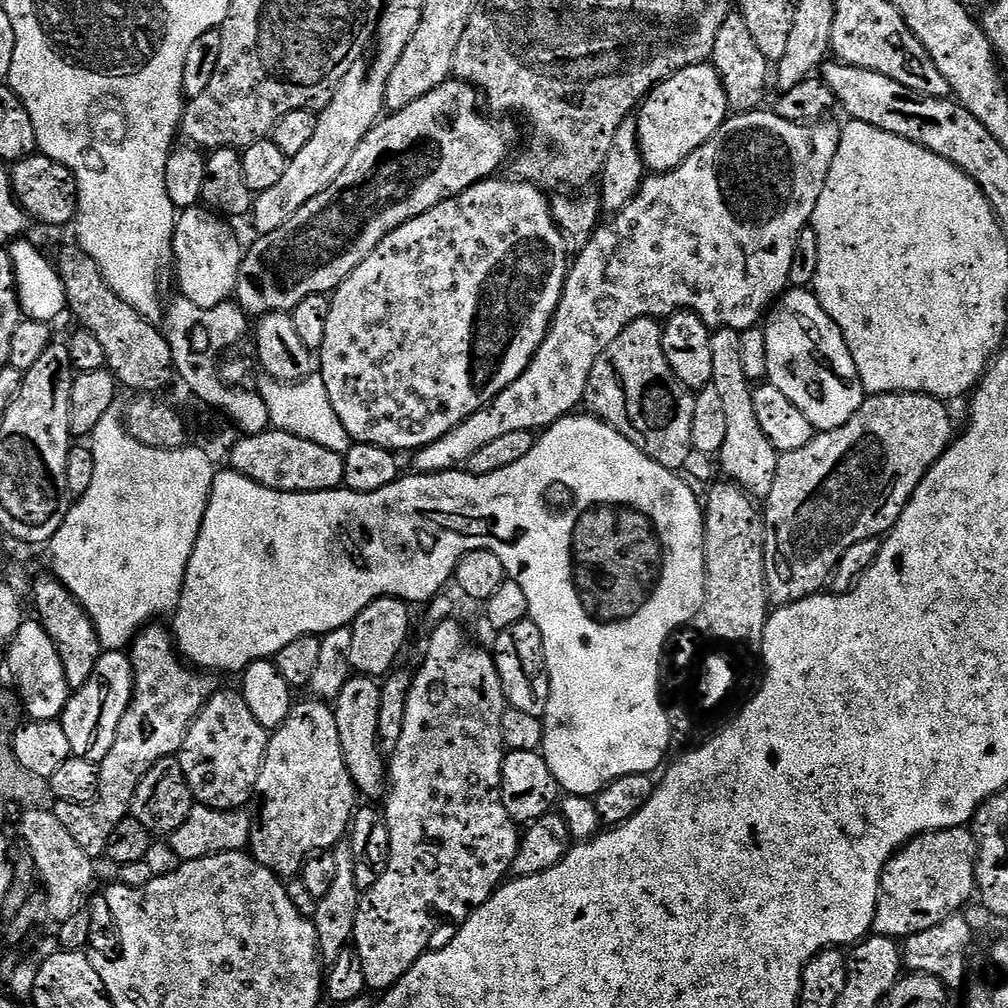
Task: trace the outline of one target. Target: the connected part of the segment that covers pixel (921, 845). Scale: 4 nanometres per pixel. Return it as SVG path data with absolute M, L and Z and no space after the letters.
M967 827L924 832L904 845L884 868L874 932L877 936L907 938L930 926L938 926L947 916L955 916L976 892L976 837Z

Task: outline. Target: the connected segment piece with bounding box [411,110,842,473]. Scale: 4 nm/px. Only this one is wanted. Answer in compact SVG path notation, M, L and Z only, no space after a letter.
M757 110L750 112L737 112L729 115L724 121L723 126L713 134L686 162L682 162L674 170L669 172L658 172L655 174L645 175L642 186L638 190L635 198L628 203L623 210L615 213L611 217L609 224L601 223L595 232L587 237L584 250L580 257L571 261L568 269L568 280L564 283L564 293L560 299L560 305L556 311L556 316L552 320L552 326L548 329L548 336L542 342L542 346L534 354L530 366L521 376L502 394L498 394L484 408L478 409L468 420L463 420L454 430L450 430L442 438L427 444L425 448L415 449L411 457L412 464L417 473L421 472L450 472L457 466L467 465L468 459L482 450L486 442L494 442L501 434L514 434L514 430L547 430L551 424L561 420L563 416L575 413L576 407L581 407L584 391L590 378L590 370L594 370L596 359L604 353L606 346L630 326L630 322L635 320L646 320L649 318L667 318L675 312L693 312L698 314L709 328L715 330L718 328L732 328L736 332L745 332L747 328L757 327L765 319L766 313L772 305L789 291L790 281L792 279L792 267L796 257L796 247L800 241L800 235L804 228L809 227L812 223L812 215L818 206L818 198L822 198L822 190L826 186L826 178L830 174L830 166L834 162L834 154L838 154L840 145L841 125L838 123L831 124L828 118L819 122L790 122L782 118L774 110Z

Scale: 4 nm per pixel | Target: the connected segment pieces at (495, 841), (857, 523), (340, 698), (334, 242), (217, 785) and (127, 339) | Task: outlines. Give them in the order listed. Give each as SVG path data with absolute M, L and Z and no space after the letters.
M456 618L444 620L431 629L432 641L428 644L424 665L421 666L420 673L417 671L412 677L412 689L406 702L406 722L402 726L402 738L398 740L396 751L390 756L390 791L386 796L388 805L382 808L382 815L387 820L390 830L390 862L386 866L386 874L382 874L382 878L378 878L378 882L374 882L374 886L367 888L361 895L358 918L354 922L352 935L352 944L359 957L362 958L362 966L366 970L366 982L368 988L372 990L393 988L416 965L418 958L422 958L424 953L433 947L432 939L435 938L436 931L439 930L443 920L452 919L456 920L455 922L463 922L476 909L481 908L495 894L497 888L505 883L520 849L521 829L516 821L512 820L502 796L502 766L506 755L502 736L502 718L504 709L509 707L509 703L502 690L502 678L498 674L495 655L489 649L487 652L484 648L475 648L468 641L468 636L458 621L459 619Z
M882 392L872 394L865 399L863 406L854 414L854 418L850 418L850 422L846 422L829 432L813 435L812 441L806 446L802 446L802 450L780 453L778 474L774 474L774 486L770 486L770 494L766 497L765 504L768 505L763 505L762 508L764 531L766 533L764 561L766 562L768 599L773 605L793 604L799 600L805 600L823 593L829 587L832 573L835 572L842 554L846 554L846 550L850 550L850 546L856 545L857 542L874 540L891 533L893 526L900 521L900 515L903 514L904 507L910 502L914 490L918 490L922 478L926 478L926 474L938 462L938 458L942 458L942 454L954 439L952 416L948 413L948 408L949 405L945 401L939 400L937 396L927 396L921 392Z
M353 674L334 701L338 738L342 738L342 754L346 758L346 766L359 795L369 796L372 800L378 799L380 795L381 799L386 792L386 756L382 751L378 730L378 710L382 710L381 687L379 679Z
M449 78L442 86L430 90L430 94L422 94L422 98L418 98L418 102L412 102L410 106L377 120L376 125L366 134L366 138L362 138L358 150L354 150L354 158L350 158L346 170L342 170L342 174L338 174L338 178L334 178L334 182L330 186L326 186L326 190L322 190L322 194L310 198L310 202L306 202L306 206L302 206L302 210L298 210L298 214L294 214L282 226L278 226L278 230L263 233L256 238L260 240L254 241L252 249L249 247L243 253L240 266L242 275L234 295L240 307L252 318L268 316L271 312L291 313L292 309L298 306L298 302L302 302L302 298L310 298L316 292L325 294L335 292L336 287L342 282L346 282L346 278L350 278L350 274L354 274L354 270L363 260L370 258L370 254L378 246L378 242L382 242L382 238L386 238L386 234L390 234L394 230L398 230L398 226L418 218L418 214L426 214L426 210L434 210L434 206L438 206L443 200L454 198L465 192L470 186L495 177L499 173L496 171L507 162L508 155L512 152L512 143L516 140L516 128L512 124L499 124L498 121L491 120L491 118L496 119L491 115L483 116L480 113L480 104L482 108L482 96L477 89L467 84L465 80Z
M239 691L213 692L208 703L196 715L196 721L188 728L184 745L178 753L193 801L208 808L243 809L243 804L253 799L256 791L269 739L269 729L262 727L258 718L250 714L250 706L246 706Z
M79 246L64 248L60 252L58 269L61 281L65 286L65 292L68 295L67 307L71 314L73 312L80 319L78 321L79 327L94 334L94 338L98 338L98 342L102 342L102 346L106 346L106 358L108 359L106 367L109 372L116 375L117 381L123 387L125 384L126 387L133 388L133 393L136 394L160 394L163 393L163 388L171 386L172 380L174 384L176 367L163 331L142 314L138 314L138 310L134 310L134 306L126 306L126 302L122 302L122 298L118 298L118 294L114 294L114 290L106 282L102 270L94 262L94 258L86 255L84 249Z

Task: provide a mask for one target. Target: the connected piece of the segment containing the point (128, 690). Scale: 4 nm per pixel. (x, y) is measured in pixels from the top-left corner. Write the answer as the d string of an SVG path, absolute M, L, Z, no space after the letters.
M101 651L94 674L90 674L86 686L75 689L69 695L64 712L60 715L59 721L66 730L73 756L99 764L106 754L110 754L110 746L114 746L114 738L118 738L122 716L132 702L135 682L132 658L127 651Z

